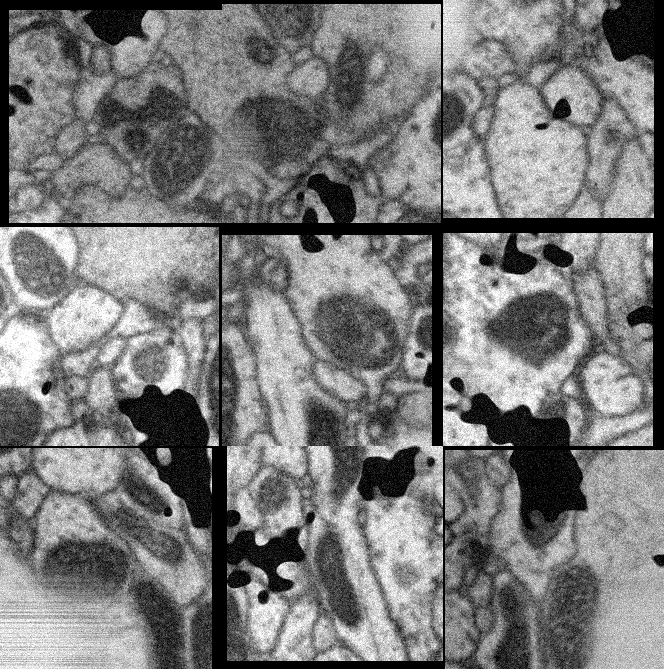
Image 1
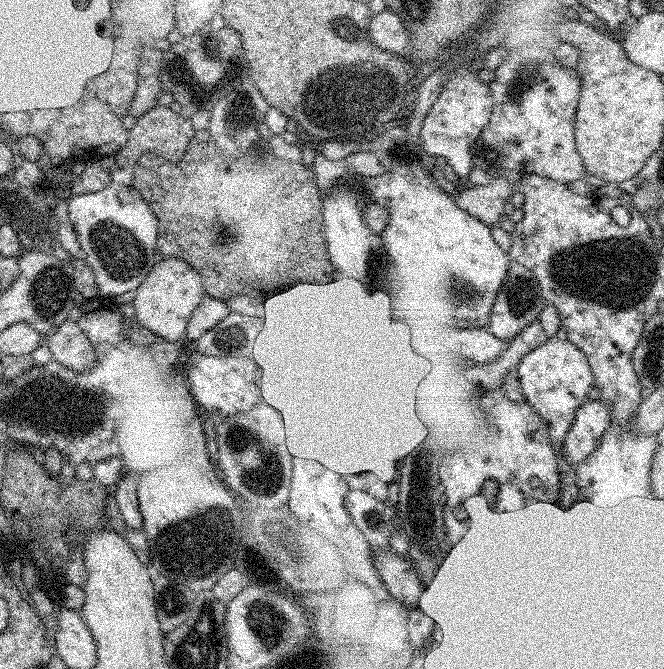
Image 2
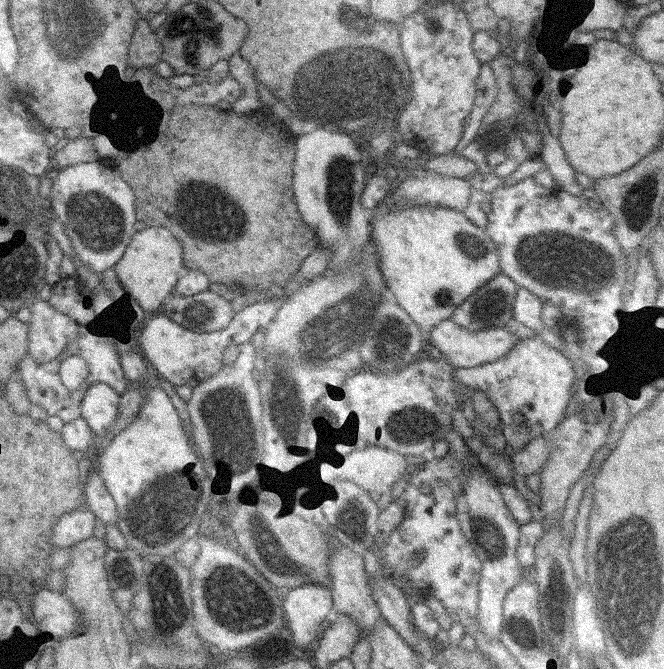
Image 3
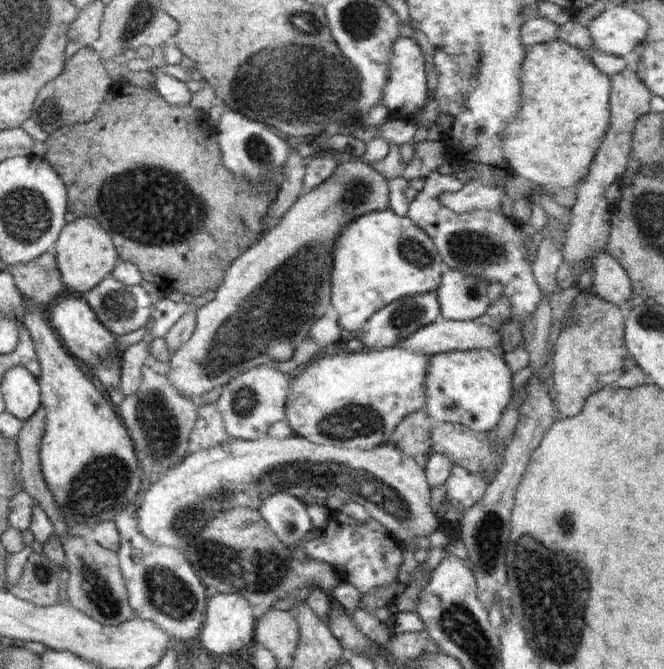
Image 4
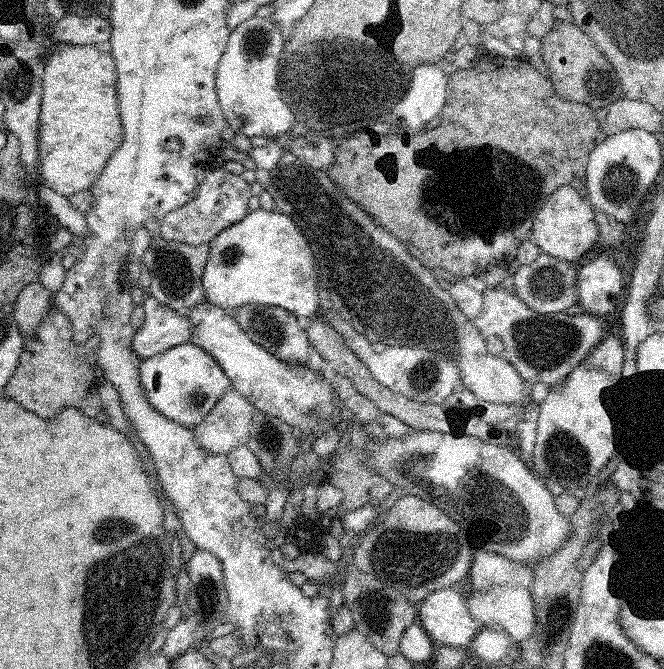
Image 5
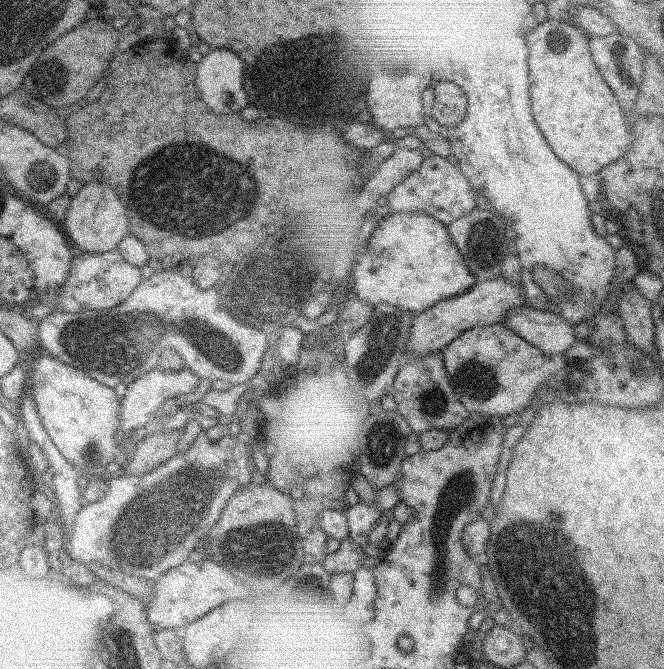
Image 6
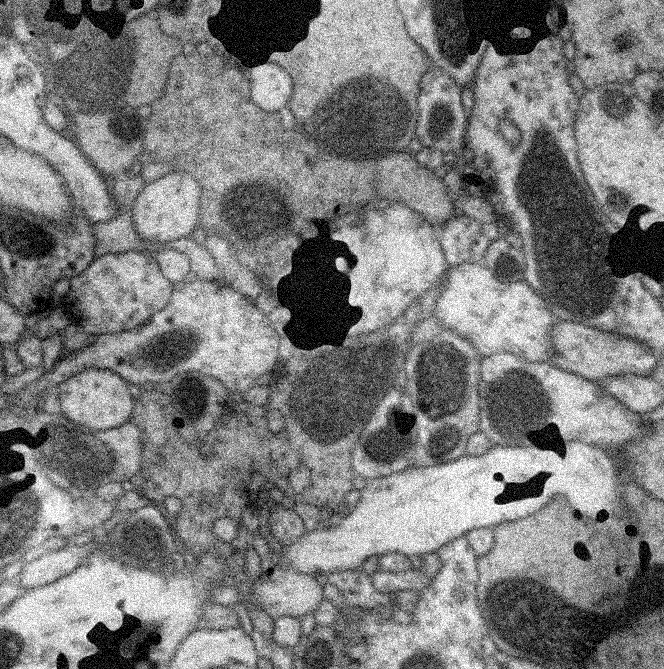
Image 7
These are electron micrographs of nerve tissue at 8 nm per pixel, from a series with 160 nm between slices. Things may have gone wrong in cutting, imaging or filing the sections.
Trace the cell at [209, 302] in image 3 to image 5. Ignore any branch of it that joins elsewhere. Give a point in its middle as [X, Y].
[547, 286]

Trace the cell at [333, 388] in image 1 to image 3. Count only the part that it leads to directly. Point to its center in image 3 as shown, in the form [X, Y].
[466, 348]

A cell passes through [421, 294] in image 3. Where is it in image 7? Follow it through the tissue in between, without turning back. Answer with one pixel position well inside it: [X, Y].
[496, 317]

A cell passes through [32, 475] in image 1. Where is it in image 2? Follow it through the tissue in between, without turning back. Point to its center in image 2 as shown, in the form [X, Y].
[126, 497]

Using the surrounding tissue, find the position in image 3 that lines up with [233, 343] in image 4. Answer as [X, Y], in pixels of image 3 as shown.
[303, 346]

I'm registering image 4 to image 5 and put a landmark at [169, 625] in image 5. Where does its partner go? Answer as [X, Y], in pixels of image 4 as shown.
[499, 627]

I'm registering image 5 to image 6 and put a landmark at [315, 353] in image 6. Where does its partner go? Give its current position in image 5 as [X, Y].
[347, 360]

